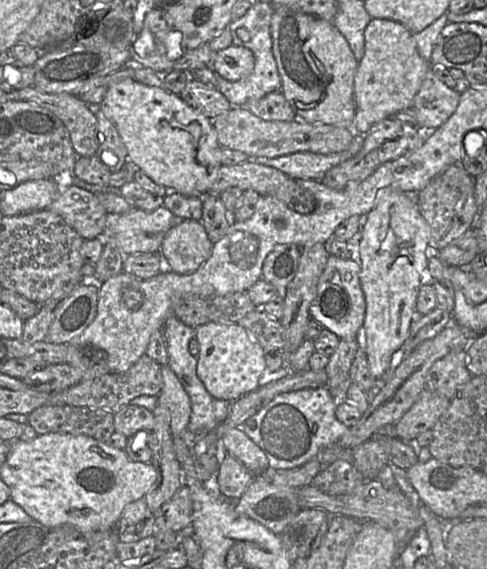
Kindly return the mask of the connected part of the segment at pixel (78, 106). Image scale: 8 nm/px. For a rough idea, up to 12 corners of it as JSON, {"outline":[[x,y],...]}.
{"outline":[[20,89],[63,122],[78,157],[96,155],[97,117],[78,96]]}

